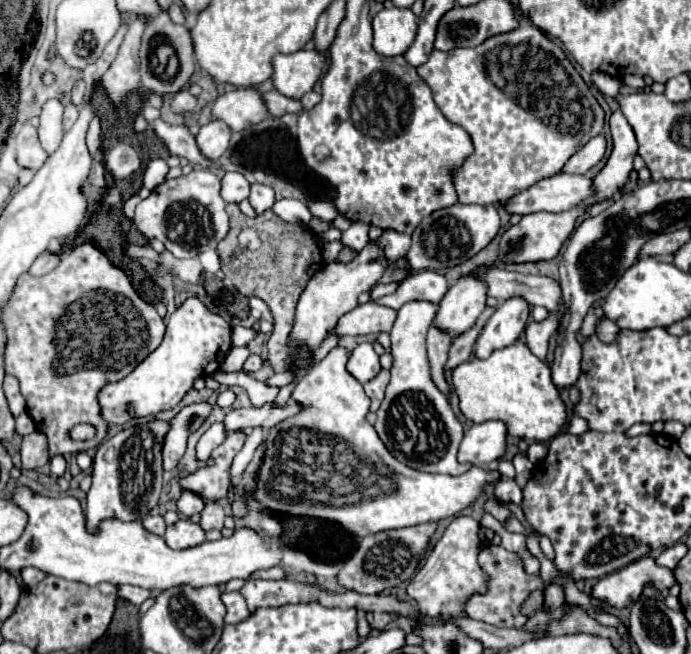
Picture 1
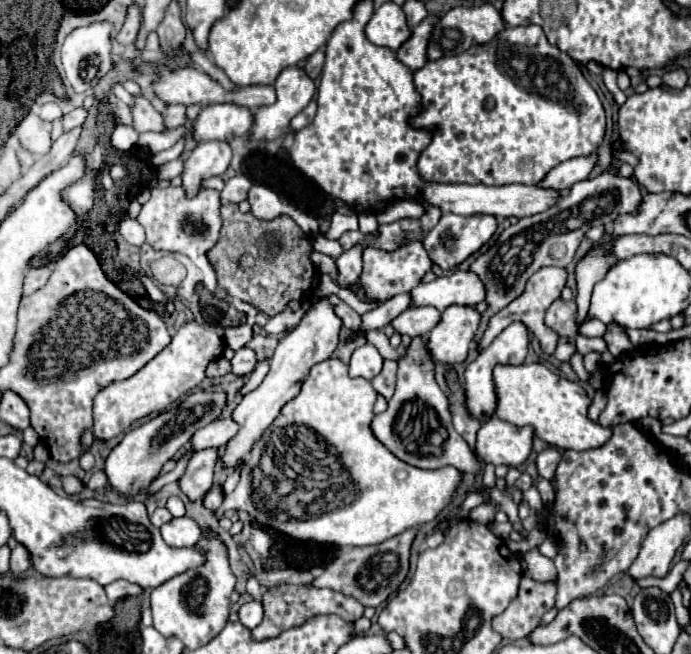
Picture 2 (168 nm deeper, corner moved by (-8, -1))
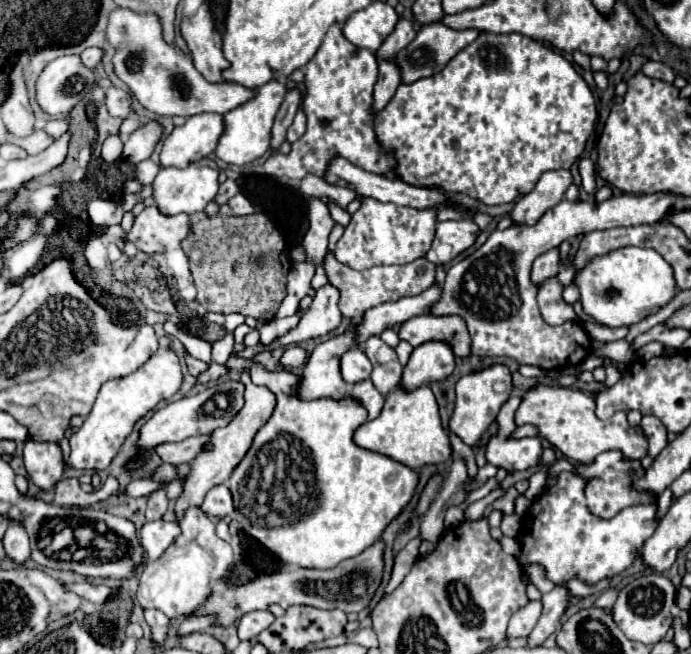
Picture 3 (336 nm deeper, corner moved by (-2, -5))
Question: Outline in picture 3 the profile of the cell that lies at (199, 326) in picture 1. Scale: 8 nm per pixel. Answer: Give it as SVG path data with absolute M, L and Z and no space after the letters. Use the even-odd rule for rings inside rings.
M172 350L154 352L150 360L144 362L136 372L124 378L114 378L104 382L92 406L92 412L88 414L84 424L70 436L70 456L66 460L66 466L72 470L108 468L112 458L118 454L120 444L134 430L134 424L140 418L144 418L148 412L152 412L158 402L172 398L174 392L178 392L180 384L182 384L180 360Z

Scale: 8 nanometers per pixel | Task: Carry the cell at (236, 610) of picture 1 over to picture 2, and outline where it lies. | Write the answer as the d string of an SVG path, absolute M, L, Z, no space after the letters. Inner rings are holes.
M246 602L242 608L240 608L240 612L238 612L238 616L240 616L240 622L246 626L246 628L256 628L260 622L262 622L262 616L264 616L264 610L262 610L262 604L260 602Z

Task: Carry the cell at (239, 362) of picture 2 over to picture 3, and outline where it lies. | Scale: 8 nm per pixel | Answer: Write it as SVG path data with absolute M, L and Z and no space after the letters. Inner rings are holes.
M212 362L212 364L208 366L208 370L206 370L206 372L202 372L202 374L198 374L198 376L196 376L196 386L206 384L206 382L210 382L210 380L218 380L222 374L226 374L226 368L224 368L222 364Z

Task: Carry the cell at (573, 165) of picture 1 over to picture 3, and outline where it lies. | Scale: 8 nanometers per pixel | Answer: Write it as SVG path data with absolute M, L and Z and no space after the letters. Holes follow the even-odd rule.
M550 170L544 172L536 184L536 188L522 196L514 210L510 212L512 224L536 224L536 220L540 220L540 216L548 210L554 208L562 198L564 192L568 190L568 186L572 184L572 174L570 170Z

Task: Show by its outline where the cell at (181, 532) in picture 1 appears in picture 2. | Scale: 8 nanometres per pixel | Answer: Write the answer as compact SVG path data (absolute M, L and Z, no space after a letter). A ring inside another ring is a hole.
M184 516L184 518L172 518L170 522L166 522L162 528L162 538L166 540L166 544L174 546L174 548L184 548L184 546L196 546L198 540L202 538L202 530L200 526Z

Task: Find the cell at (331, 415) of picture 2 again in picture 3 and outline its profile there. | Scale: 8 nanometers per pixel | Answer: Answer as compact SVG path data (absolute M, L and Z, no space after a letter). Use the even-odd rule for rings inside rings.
M252 362L250 366L250 378L254 384L266 386L276 396L276 408L228 480L228 488L234 496L236 520L246 534L278 556L282 564L322 570L334 568L340 560L358 556L380 538L388 522L410 502L418 484L418 474L384 454L354 444L352 436L356 428L368 418L368 412L356 400L300 402L294 396L294 386L298 382L296 374L286 370L274 372L258 362Z

